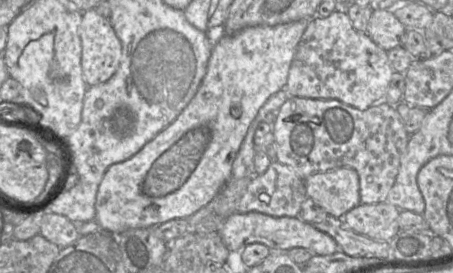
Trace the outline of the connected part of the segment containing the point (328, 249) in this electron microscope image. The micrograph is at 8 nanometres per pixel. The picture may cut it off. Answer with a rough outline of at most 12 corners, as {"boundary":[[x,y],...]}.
{"boundary":[[237,212],[219,235],[230,252],[253,243],[341,252],[331,236],[299,217]]}

